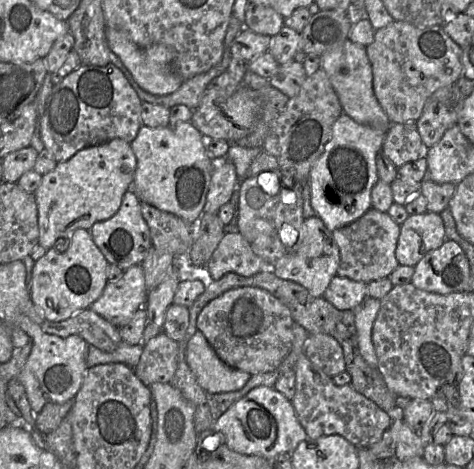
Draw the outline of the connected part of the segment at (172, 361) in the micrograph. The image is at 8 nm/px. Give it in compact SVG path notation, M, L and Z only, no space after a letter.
M160 332L143 345L136 376L147 387L153 383L170 383L178 363L178 342Z

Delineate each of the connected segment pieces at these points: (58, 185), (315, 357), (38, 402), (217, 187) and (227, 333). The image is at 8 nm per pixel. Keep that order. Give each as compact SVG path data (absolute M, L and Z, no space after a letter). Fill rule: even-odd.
M122 139L83 148L67 161L57 163L52 171L42 175L41 183L34 192L37 204L38 244L48 250L59 238L70 236L76 229L90 230L94 223L112 217L118 211L124 193L131 187L135 170L135 154L130 143Z
M327 334L309 335L304 353L312 365L321 373L333 378L345 371L343 350L339 342Z
M27 316L21 317L18 326L32 342L31 351L18 375L18 380L25 388L33 413L38 414L49 402L62 404L73 400L88 369L85 358L89 344L78 335L59 337L48 334Z
M212 158L212 174L203 214L218 213L221 206L230 201L239 183L231 161L226 158Z
M239 287L224 292L202 308L196 321L197 330L203 333L219 359L228 367L251 376L273 371L282 363L292 348L294 323L288 307L258 287Z

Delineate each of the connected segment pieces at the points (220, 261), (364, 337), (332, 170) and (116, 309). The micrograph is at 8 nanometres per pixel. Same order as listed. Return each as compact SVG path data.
M238 231L224 232L207 263L207 271L210 280L218 280L229 272L245 277L252 276L271 269L271 265L252 251Z
M368 297L355 310L355 324L359 352L366 363L374 368L378 368L378 360L372 341L372 330L379 309L380 300Z
M344 113L334 123L331 138L309 176L312 208L331 232L358 220L372 207L372 189L379 180L377 155L386 133L359 124Z
M141 265L123 270L116 281L108 281L101 295L89 309L116 327L127 324L147 300L144 271Z

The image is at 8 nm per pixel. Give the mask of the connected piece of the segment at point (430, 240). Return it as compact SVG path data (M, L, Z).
M439 213L409 215L401 225L396 247L400 265L415 267L428 253L446 241L444 222Z

